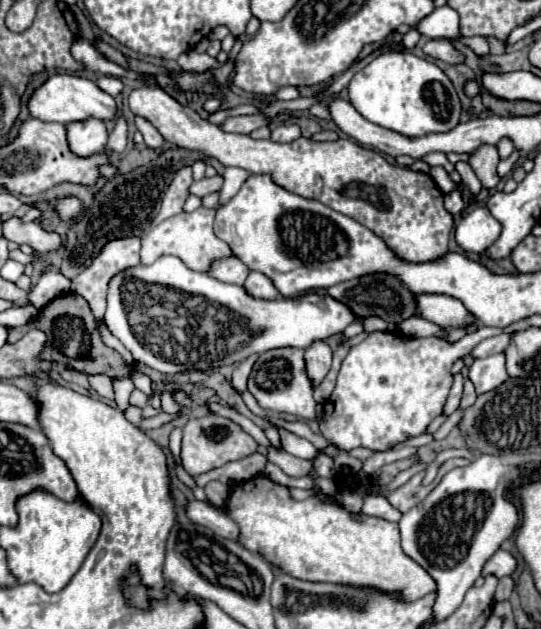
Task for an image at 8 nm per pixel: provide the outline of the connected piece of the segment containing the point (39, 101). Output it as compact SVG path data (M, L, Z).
M66 73L52 75L40 89L36 89L28 103L28 109L30 109L32 117L36 117L40 121L56 121L62 125L68 125L74 121L88 121L88 119L100 119L104 123L110 123L116 119L116 113L118 113L114 97L110 97L108 93L98 89L98 85L94 81L90 81L86 77L66 75Z

